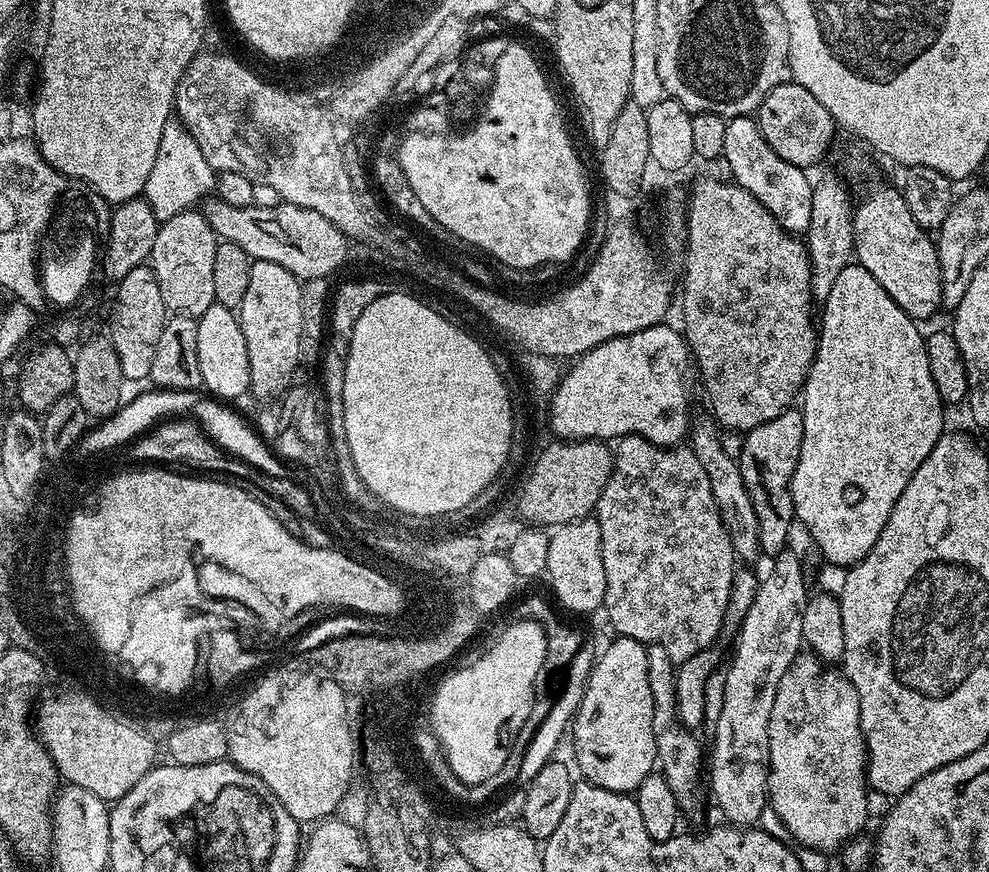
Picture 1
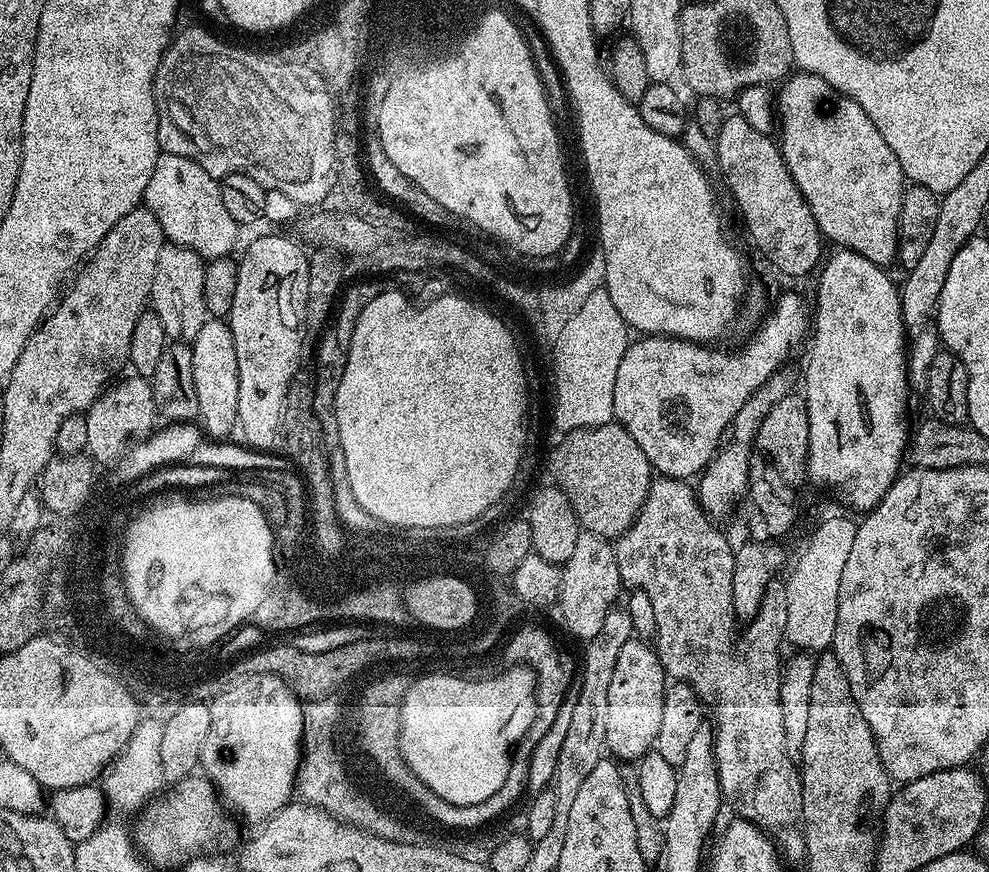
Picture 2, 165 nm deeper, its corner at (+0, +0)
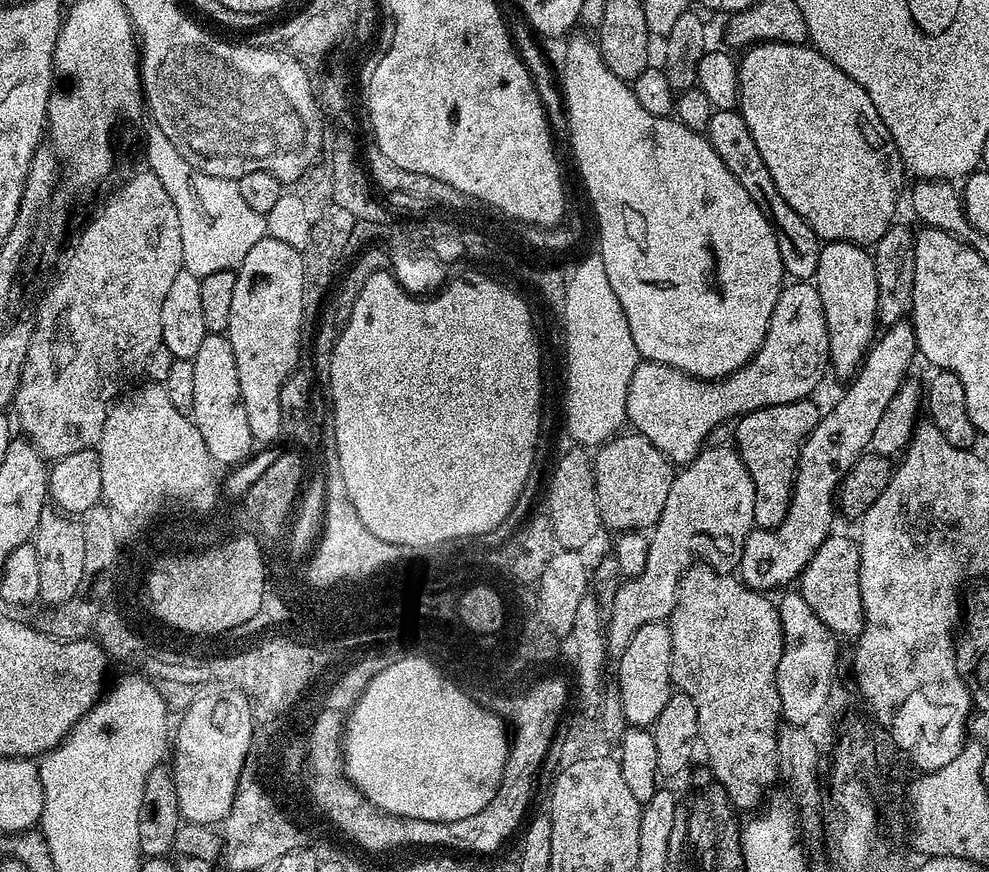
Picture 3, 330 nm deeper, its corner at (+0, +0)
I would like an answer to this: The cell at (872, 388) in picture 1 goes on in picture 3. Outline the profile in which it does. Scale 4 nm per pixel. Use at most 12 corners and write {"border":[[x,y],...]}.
{"border":[[825,243],[814,283],[831,371],[851,377],[878,336],[869,249]]}

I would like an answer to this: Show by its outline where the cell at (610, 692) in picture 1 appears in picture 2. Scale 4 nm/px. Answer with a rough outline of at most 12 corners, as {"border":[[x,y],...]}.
{"border":[[644,638],[610,678],[606,748],[639,761],[662,726],[664,667]]}

